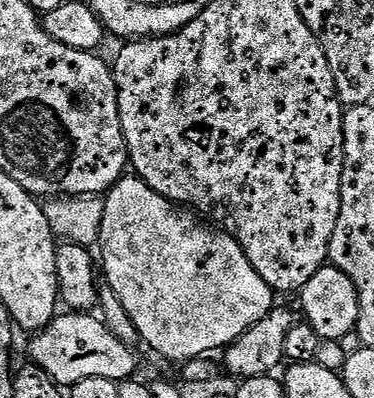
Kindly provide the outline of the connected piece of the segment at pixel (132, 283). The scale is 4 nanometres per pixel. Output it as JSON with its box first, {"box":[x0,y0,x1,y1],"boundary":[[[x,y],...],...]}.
{"box":[99,177,275,365],"boundary":[[[136,177],[121,178],[108,191],[103,200],[105,203],[105,212],[103,213],[99,247],[105,250],[104,278],[106,275],[107,278],[113,279],[109,280],[111,281],[113,291],[119,301],[122,302],[123,309],[130,315],[131,321],[134,322],[135,329],[138,330],[140,335],[140,342],[142,344],[149,343],[150,349],[158,351],[163,358],[174,359],[178,365],[184,365],[190,359],[199,359],[208,356],[210,354],[208,351],[218,350],[217,352],[220,352],[222,349],[231,346],[239,337],[243,337],[243,333],[247,333],[247,329],[251,329],[251,325],[263,321],[263,317],[267,317],[267,313],[273,310],[275,306],[275,300],[273,300],[275,298],[275,292],[273,288],[267,285],[267,281],[263,281],[263,277],[259,277],[259,273],[251,265],[247,253],[239,245],[237,238],[229,234],[228,231],[218,229],[216,226],[206,222],[204,218],[182,209],[178,204],[173,203],[169,199],[165,199],[159,193],[155,193],[155,189],[151,189],[142,179]]]}

